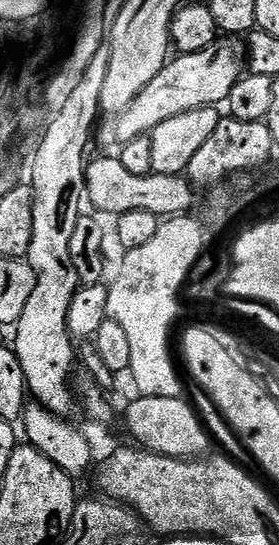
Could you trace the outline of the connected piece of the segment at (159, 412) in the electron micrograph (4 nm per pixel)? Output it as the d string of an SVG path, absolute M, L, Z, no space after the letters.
M139 395L125 411L125 427L133 434L136 446L172 459L200 459L211 444L211 436L196 408L182 396L151 397Z

